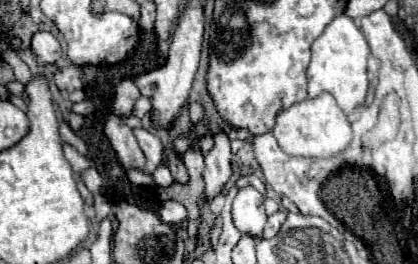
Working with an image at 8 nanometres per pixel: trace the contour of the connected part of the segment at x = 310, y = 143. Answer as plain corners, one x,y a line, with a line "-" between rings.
321,93
315,99
305,99
289,109
283,109
277,115
277,123
273,129
273,135
279,143
279,147
287,155
297,157
331,157
333,153
343,151
351,141
351,125
329,93

